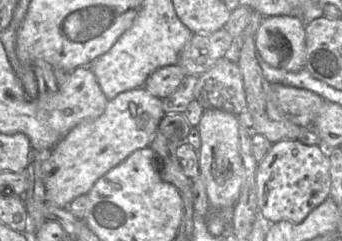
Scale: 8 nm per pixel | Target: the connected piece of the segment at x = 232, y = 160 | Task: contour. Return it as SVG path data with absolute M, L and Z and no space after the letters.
M217 109L204 110L197 129L201 138L201 146L197 150L199 176L204 182L210 207L224 209L234 206L240 196L244 180L237 116Z

